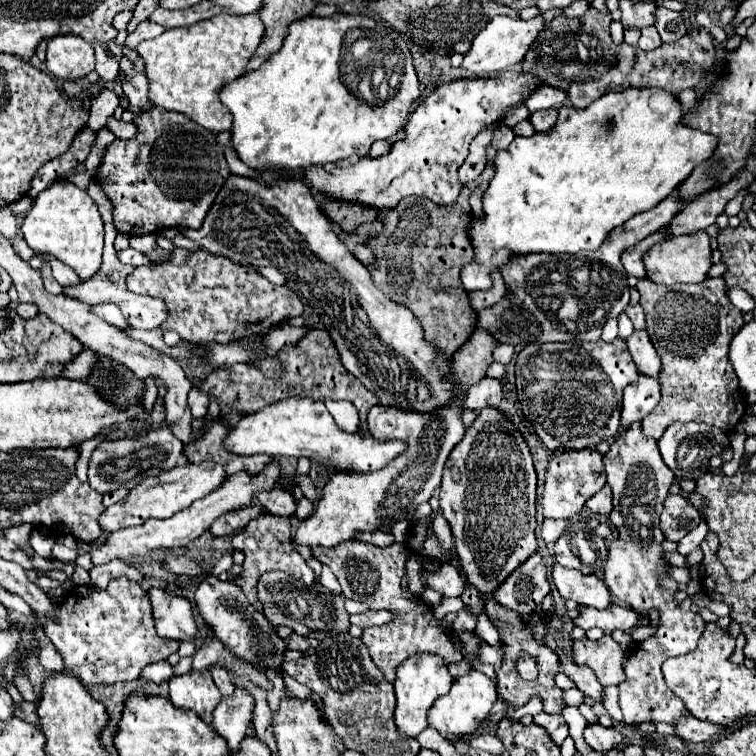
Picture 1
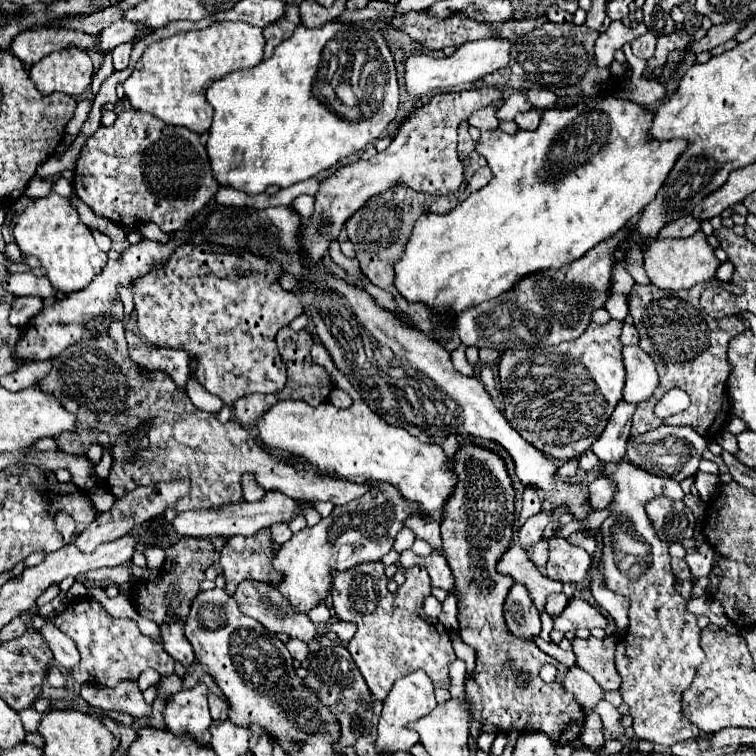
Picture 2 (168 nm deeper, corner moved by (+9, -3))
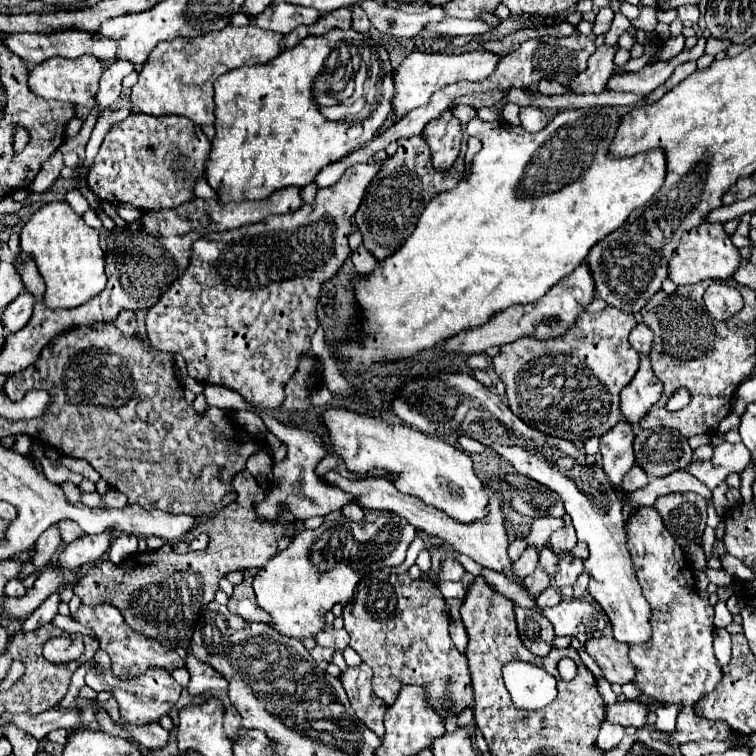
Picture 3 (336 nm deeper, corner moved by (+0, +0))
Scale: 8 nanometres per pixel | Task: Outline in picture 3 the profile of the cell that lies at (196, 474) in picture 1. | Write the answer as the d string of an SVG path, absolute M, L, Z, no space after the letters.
M105 530L103 534L97 536L83 536L59 552L57 564L63 570L75 570L83 564L97 562L107 554L111 546L111 538L113 538L113 530Z

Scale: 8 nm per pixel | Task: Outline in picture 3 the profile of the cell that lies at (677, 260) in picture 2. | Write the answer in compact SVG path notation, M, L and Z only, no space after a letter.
M703 222L699 228L693 228L683 234L671 262L669 262L669 278L675 284L697 284L701 280L729 280L733 272L739 268L741 256L733 246L731 236L725 232L719 222Z

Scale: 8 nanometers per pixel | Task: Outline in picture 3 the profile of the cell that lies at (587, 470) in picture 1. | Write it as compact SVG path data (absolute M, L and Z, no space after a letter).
M527 548L523 554L521 554L521 558L511 566L511 570L513 570L513 574L517 576L517 578L527 578L529 574L533 574L533 570L535 570L535 566L537 566L537 560L539 560L539 554L537 554L537 550L535 548Z

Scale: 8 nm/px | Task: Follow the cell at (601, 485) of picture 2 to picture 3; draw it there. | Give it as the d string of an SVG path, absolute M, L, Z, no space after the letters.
M633 466L627 474L625 474L625 478L623 478L623 490L625 492L633 492L633 490L639 490L639 488L643 488L643 486L647 486L647 474L645 474L645 470L641 470L639 466Z

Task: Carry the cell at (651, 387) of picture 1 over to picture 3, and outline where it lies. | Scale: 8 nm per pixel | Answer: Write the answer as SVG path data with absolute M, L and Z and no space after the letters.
M621 420L613 430L609 430L609 434L605 434L601 438L601 456L603 456L603 470L609 476L611 484L615 486L615 490L621 494L621 498L625 500L625 506L629 508L629 516L637 514L639 506L637 504L629 504L627 502L627 492L621 488L621 480L623 476L631 470L631 466L635 464L635 456L633 456L633 440L635 440L635 432L633 426L625 420Z

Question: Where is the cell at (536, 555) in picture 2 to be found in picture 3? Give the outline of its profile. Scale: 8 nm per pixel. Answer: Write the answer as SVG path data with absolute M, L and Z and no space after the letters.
M535 570L529 578L525 578L523 580L523 584L521 584L521 588L535 600L547 586L551 586L551 578L543 572L543 570Z

